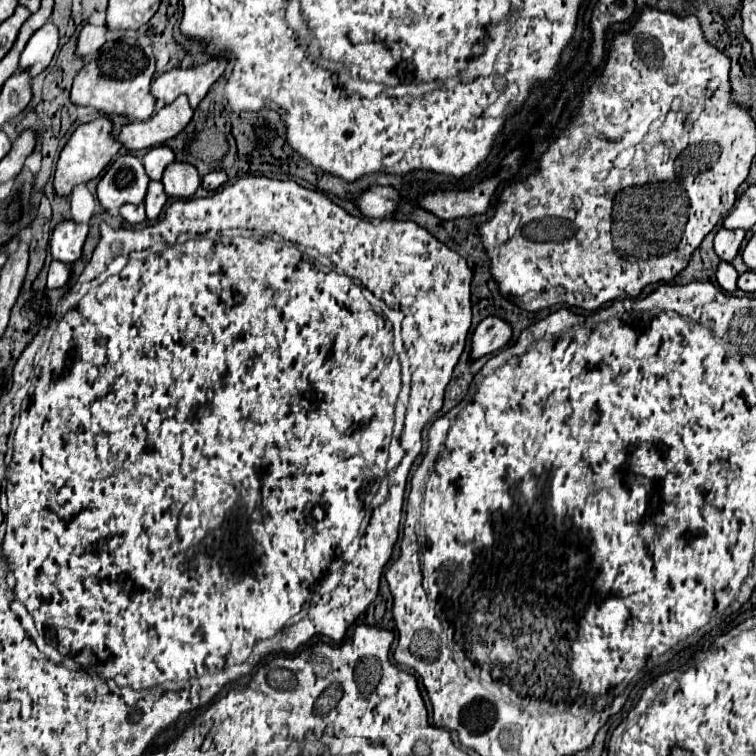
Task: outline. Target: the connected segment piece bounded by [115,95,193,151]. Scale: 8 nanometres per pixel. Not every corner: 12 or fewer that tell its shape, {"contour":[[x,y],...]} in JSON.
{"contour":[[187,97],[149,121],[125,125],[115,137],[129,151],[179,135],[191,121]]}

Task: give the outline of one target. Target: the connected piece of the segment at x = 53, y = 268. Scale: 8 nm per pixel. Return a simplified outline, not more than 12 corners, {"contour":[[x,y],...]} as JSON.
{"contour":[[51,261],[47,287],[63,287],[69,279],[69,265]]}

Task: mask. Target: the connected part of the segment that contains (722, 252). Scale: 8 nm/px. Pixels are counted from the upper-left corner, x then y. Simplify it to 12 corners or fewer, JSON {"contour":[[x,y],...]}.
{"contour":[[721,229],[713,249],[723,261],[733,261],[743,229]]}

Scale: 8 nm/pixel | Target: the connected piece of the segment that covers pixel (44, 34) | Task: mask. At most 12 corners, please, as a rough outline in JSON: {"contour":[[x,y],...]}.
{"contour":[[47,21],[23,49],[19,71],[41,73],[59,45],[59,29]]}

